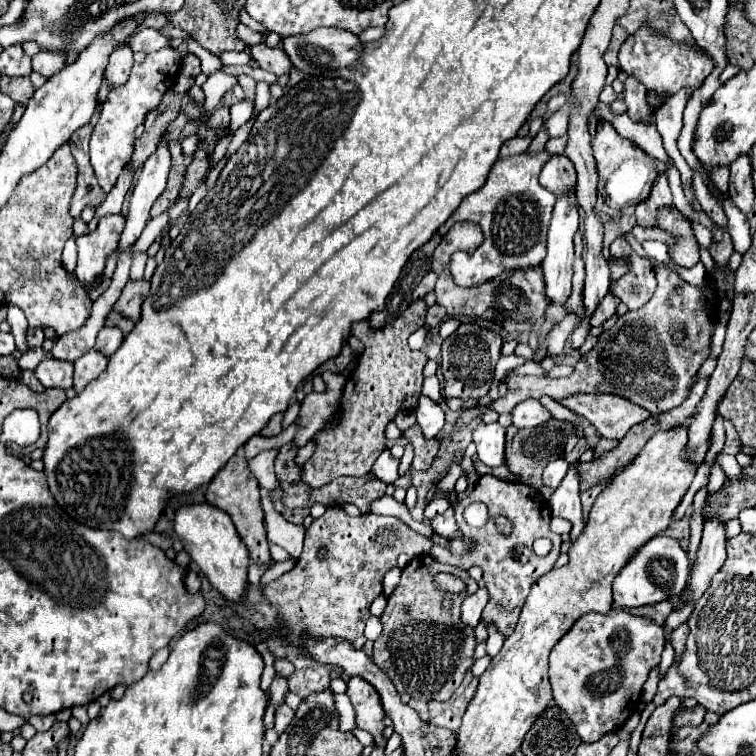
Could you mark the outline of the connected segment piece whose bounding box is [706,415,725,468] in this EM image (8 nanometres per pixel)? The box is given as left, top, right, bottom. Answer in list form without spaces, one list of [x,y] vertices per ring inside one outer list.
[[[717,416],[713,427],[712,427],[712,446],[709,449],[709,452],[706,456],[706,461],[709,463],[710,468],[713,466],[713,458],[715,454],[720,452],[725,443],[725,430],[723,425],[723,418],[721,416]]]

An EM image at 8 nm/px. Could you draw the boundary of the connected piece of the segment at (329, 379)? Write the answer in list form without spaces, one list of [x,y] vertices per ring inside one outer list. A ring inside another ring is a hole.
[[[325,372],[323,380],[327,384],[327,392],[323,392],[323,394],[311,392],[303,400],[303,408],[301,408],[299,418],[297,418],[297,422],[301,422],[301,430],[297,432],[297,436],[293,440],[297,446],[305,446],[305,442],[309,442],[317,434],[317,430],[339,408],[339,400],[341,400],[341,394],[343,394],[345,378],[341,374]]]

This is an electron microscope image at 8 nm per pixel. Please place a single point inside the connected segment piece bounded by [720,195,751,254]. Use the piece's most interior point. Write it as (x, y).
(737, 223)

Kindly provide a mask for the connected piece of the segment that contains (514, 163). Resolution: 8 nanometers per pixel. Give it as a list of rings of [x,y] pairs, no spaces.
[[[547,150],[537,156],[529,156],[527,152],[523,152],[517,156],[499,158],[491,168],[483,188],[463,198],[461,206],[439,228],[439,234],[447,234],[455,222],[475,222],[483,230],[485,240],[473,254],[455,252],[451,256],[451,274],[459,286],[481,284],[505,270],[539,266],[543,262],[549,220],[555,204],[555,194],[543,188],[537,180],[547,158]]]

